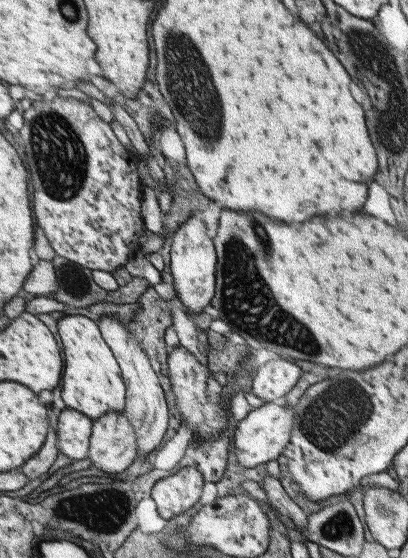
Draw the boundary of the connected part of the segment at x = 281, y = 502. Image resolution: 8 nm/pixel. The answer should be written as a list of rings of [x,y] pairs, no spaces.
[[[264,474],[261,488],[271,507],[276,509],[280,514],[290,518],[290,521],[292,521],[296,527],[302,528],[302,526],[306,526],[306,516],[308,516],[308,513],[300,509],[296,503],[288,497],[286,492],[282,490],[282,486],[280,486],[278,480],[268,474]]]

